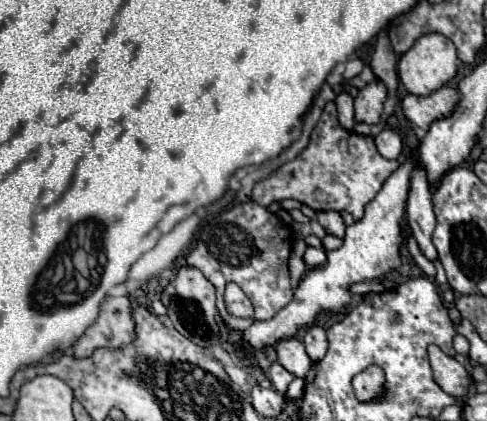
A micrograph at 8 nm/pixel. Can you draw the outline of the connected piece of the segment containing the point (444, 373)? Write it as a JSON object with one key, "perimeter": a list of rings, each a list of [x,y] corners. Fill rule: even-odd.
{"perimeter":[[[430,345],[428,347],[428,355],[430,355],[434,381],[448,395],[454,395],[454,397],[466,395],[468,393],[468,385],[470,385],[468,371],[454,357],[446,355],[438,345]]]}

